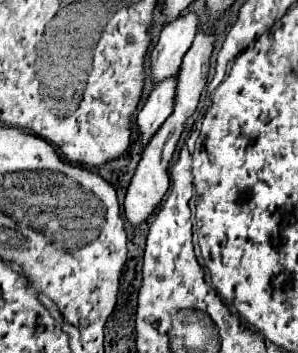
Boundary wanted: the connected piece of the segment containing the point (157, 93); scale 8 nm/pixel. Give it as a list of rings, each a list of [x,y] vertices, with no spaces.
[[[169,78],[157,84],[153,92],[149,94],[143,110],[137,114],[137,136],[139,136],[141,148],[149,144],[153,134],[161,128],[161,124],[173,112],[175,84],[177,84],[177,78]]]

